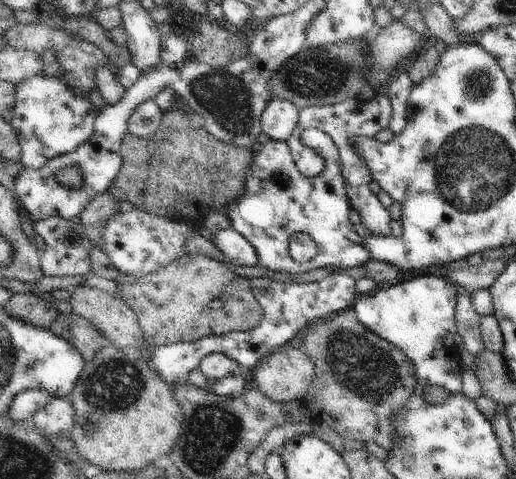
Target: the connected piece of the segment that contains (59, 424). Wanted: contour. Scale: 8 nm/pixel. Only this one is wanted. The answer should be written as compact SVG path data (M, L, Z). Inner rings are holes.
M54 397L32 417L36 426L45 432L45 436L51 436L71 431L74 412L68 398Z

